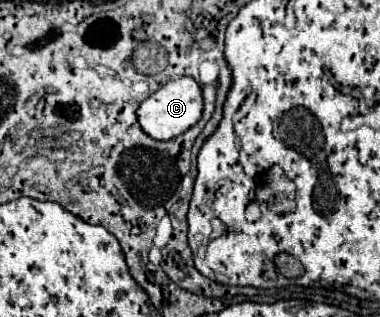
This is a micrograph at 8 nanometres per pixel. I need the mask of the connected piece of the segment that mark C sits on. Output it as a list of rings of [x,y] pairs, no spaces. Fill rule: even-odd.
[[[184,75],[180,79],[168,81],[156,93],[152,93],[146,101],[142,101],[140,109],[138,109],[138,121],[150,137],[154,137],[158,141],[166,141],[166,139],[182,135],[192,125],[196,125],[202,117],[202,109],[204,109],[202,87],[196,83],[194,77]]]

